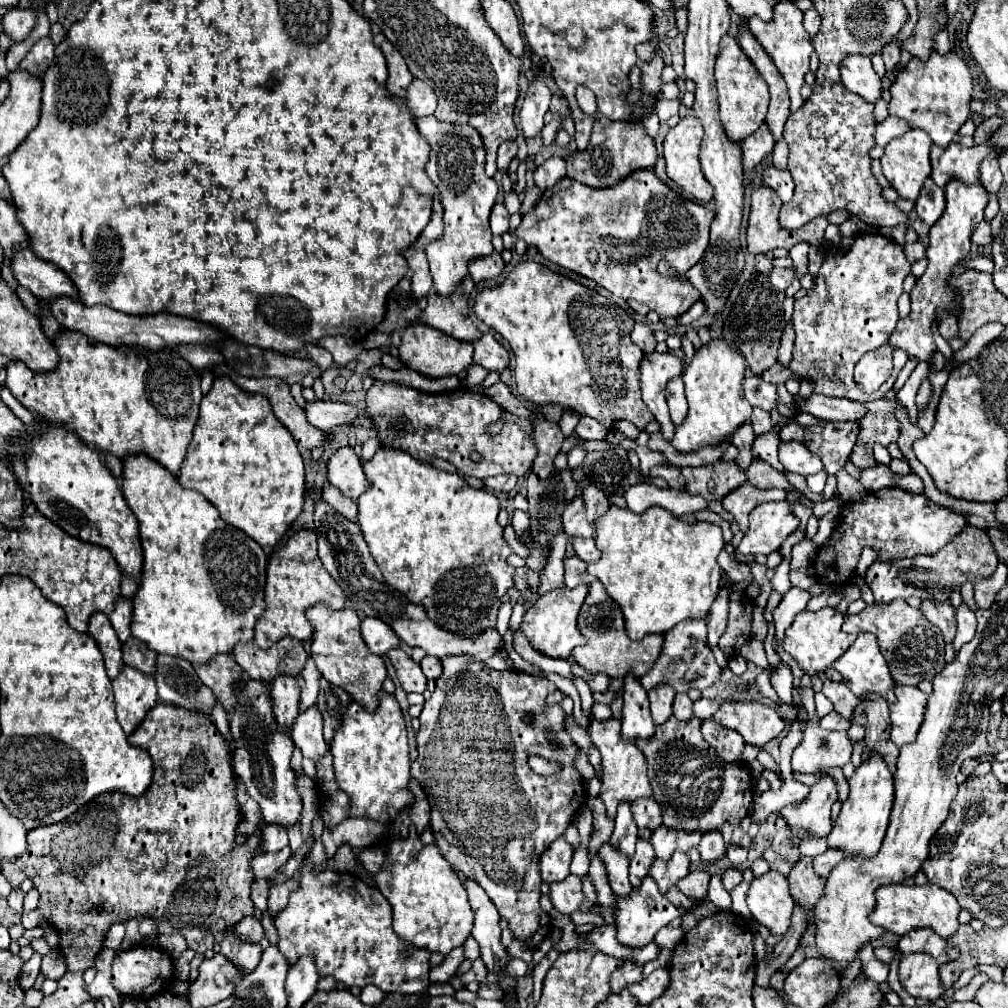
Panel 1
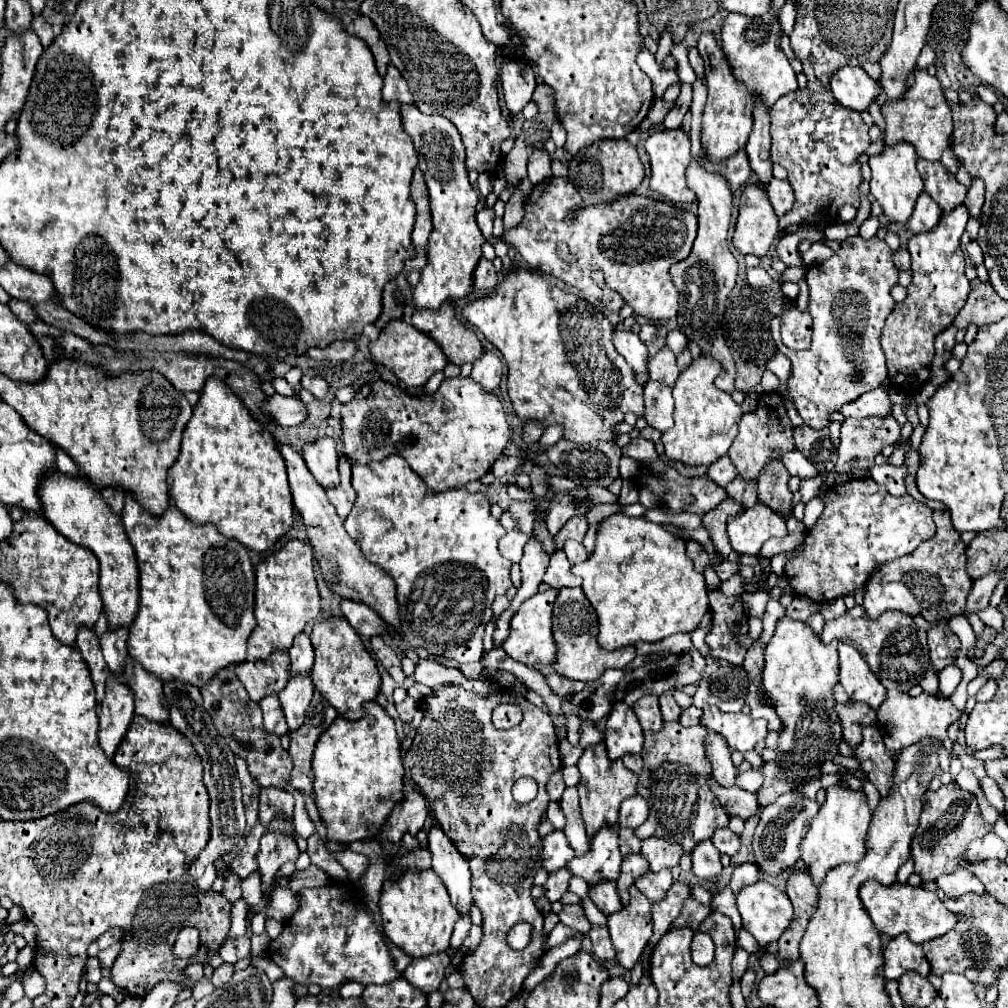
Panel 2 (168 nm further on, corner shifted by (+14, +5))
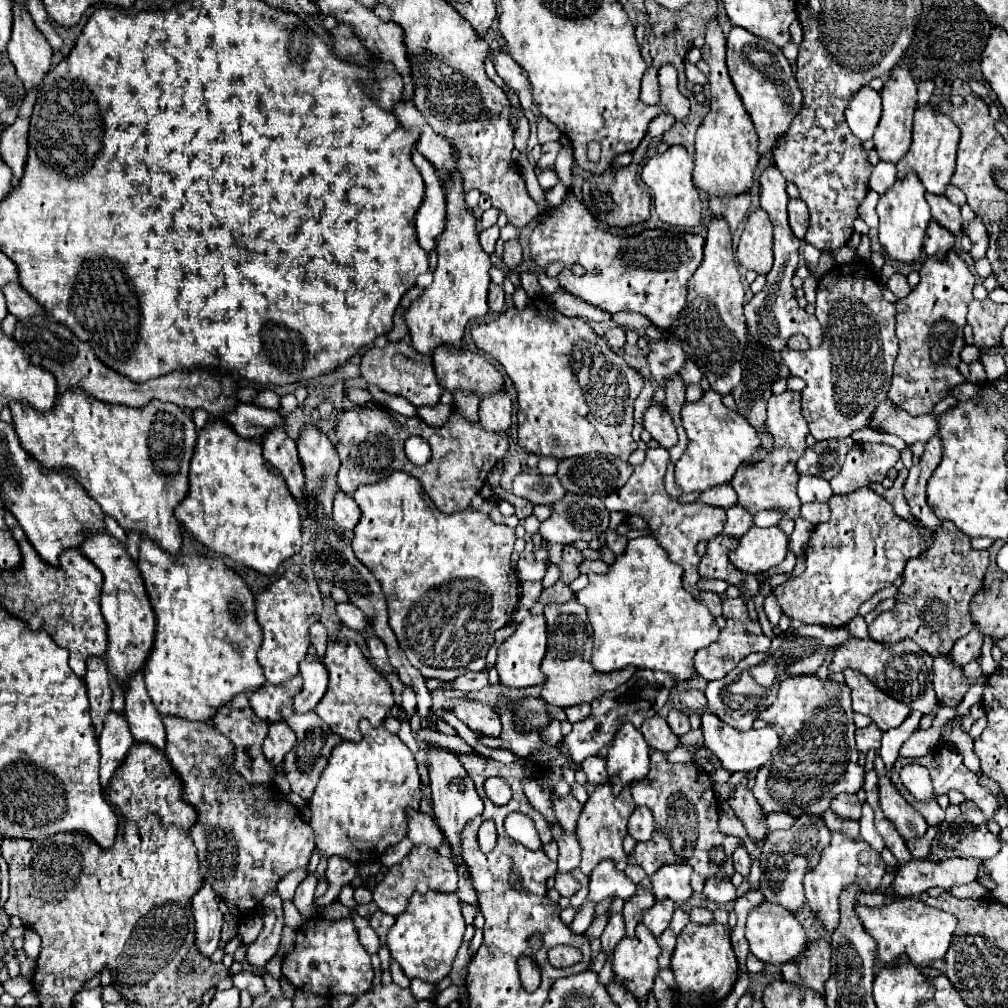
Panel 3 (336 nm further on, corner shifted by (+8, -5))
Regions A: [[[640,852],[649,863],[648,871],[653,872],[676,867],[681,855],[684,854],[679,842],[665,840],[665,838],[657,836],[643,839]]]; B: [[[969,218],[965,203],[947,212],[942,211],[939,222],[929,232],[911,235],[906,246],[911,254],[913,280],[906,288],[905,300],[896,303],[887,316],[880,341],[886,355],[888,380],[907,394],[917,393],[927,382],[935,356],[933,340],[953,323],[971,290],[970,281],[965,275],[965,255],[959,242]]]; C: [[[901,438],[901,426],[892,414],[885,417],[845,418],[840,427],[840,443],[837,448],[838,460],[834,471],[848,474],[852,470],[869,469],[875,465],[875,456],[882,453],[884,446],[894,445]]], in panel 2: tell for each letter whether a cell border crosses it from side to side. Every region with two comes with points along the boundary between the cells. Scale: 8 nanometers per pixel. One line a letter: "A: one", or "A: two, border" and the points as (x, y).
A: one
B: one
C: one

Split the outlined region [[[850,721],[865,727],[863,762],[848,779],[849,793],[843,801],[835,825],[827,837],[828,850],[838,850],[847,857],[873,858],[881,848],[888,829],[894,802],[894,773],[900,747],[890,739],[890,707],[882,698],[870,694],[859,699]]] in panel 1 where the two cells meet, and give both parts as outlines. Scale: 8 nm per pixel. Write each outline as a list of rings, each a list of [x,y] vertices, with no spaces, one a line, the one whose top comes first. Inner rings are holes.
[[[874,694],[859,700],[850,721],[865,727],[865,749],[862,759],[867,760],[872,754],[880,755],[890,768],[890,773],[894,775],[900,747],[890,739],[890,707],[885,700]]]
[[[872,754],[863,760],[848,779],[849,793],[843,801],[835,825],[827,837],[828,850],[838,850],[847,857],[873,858],[881,848],[888,829],[894,802],[894,776],[883,758]]]

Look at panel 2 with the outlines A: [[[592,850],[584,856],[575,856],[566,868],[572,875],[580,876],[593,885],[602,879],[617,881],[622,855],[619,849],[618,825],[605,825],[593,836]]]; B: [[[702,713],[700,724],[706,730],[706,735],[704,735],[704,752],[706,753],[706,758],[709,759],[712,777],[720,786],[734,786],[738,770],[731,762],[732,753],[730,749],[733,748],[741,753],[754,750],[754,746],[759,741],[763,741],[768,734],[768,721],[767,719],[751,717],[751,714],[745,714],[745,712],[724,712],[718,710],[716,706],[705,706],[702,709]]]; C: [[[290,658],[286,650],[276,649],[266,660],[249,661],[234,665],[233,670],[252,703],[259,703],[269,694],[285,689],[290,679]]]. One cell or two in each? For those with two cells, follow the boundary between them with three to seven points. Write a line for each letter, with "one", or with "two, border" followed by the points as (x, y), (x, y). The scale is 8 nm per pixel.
A: one
B: two, border (706, 730), (709, 728), (716, 731), (730, 748)
C: one

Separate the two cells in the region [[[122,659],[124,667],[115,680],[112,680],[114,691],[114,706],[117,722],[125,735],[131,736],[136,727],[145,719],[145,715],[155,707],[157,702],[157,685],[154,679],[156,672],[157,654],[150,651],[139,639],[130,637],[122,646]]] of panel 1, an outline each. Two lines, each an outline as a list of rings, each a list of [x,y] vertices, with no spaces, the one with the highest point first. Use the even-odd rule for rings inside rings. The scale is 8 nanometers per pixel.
[[[130,637],[122,646],[124,666],[135,668],[141,673],[154,676],[156,672],[157,654],[150,651],[139,639]]]
[[[124,666],[117,678],[112,680],[112,688],[117,722],[125,735],[131,736],[149,710],[158,704],[154,676]]]

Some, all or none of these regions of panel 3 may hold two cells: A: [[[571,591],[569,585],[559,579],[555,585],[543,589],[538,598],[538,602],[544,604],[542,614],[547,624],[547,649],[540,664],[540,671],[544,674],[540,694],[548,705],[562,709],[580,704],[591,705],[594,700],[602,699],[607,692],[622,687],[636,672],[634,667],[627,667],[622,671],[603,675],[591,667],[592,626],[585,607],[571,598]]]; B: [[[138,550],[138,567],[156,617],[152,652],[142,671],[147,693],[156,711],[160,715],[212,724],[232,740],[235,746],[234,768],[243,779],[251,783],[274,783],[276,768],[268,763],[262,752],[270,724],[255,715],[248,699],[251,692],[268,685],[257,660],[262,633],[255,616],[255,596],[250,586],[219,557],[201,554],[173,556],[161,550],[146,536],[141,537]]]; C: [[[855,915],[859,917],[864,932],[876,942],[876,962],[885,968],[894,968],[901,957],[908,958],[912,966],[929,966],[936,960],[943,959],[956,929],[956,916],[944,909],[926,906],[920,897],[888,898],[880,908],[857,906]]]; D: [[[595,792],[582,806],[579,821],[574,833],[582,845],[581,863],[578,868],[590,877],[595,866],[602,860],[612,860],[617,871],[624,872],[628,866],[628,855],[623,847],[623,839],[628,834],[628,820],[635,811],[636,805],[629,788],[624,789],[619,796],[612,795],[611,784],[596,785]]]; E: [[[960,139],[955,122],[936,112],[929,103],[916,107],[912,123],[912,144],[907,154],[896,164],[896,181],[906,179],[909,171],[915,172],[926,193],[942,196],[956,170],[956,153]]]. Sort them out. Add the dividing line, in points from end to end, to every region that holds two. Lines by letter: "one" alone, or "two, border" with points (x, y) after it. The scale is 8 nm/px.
A: two, border (572, 599), (564, 603), (550, 603), (544, 606)
B: two, border (247, 695), (243, 693), (238, 694), (213, 717), (211, 723)
C: one
D: one
E: one

